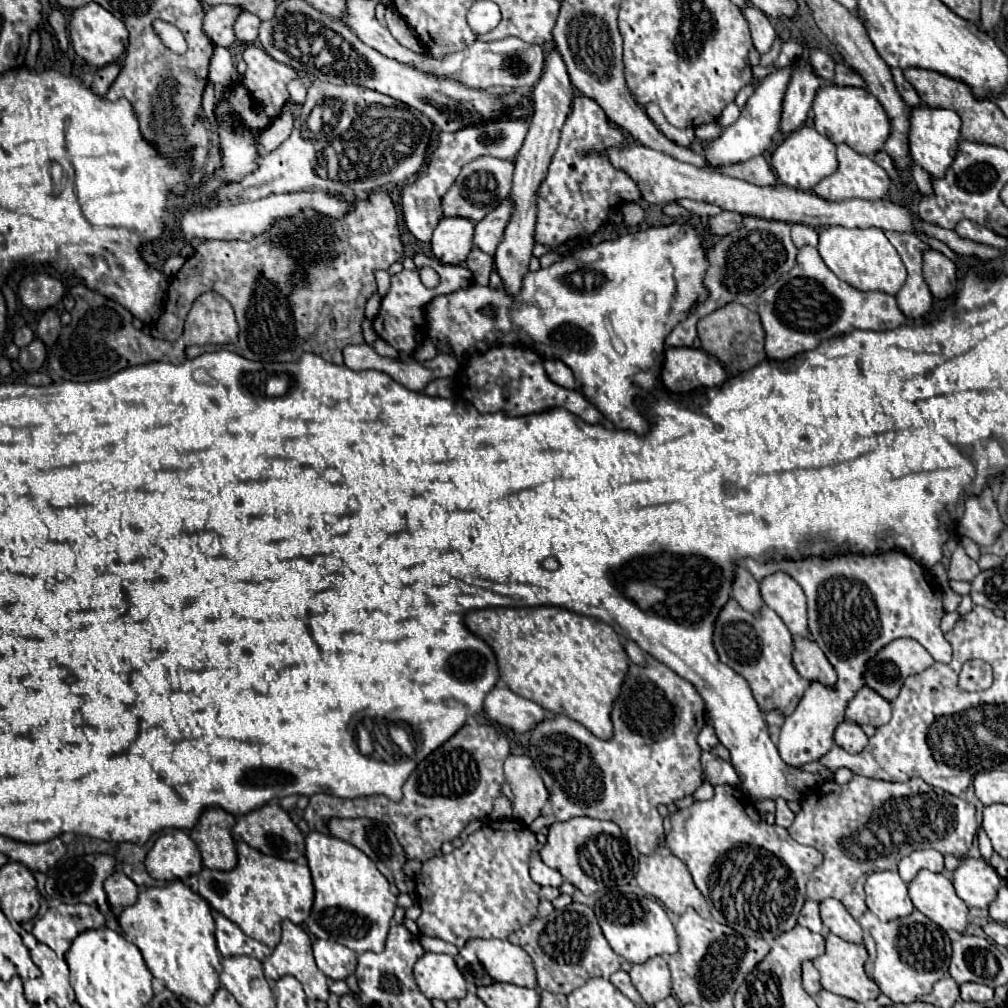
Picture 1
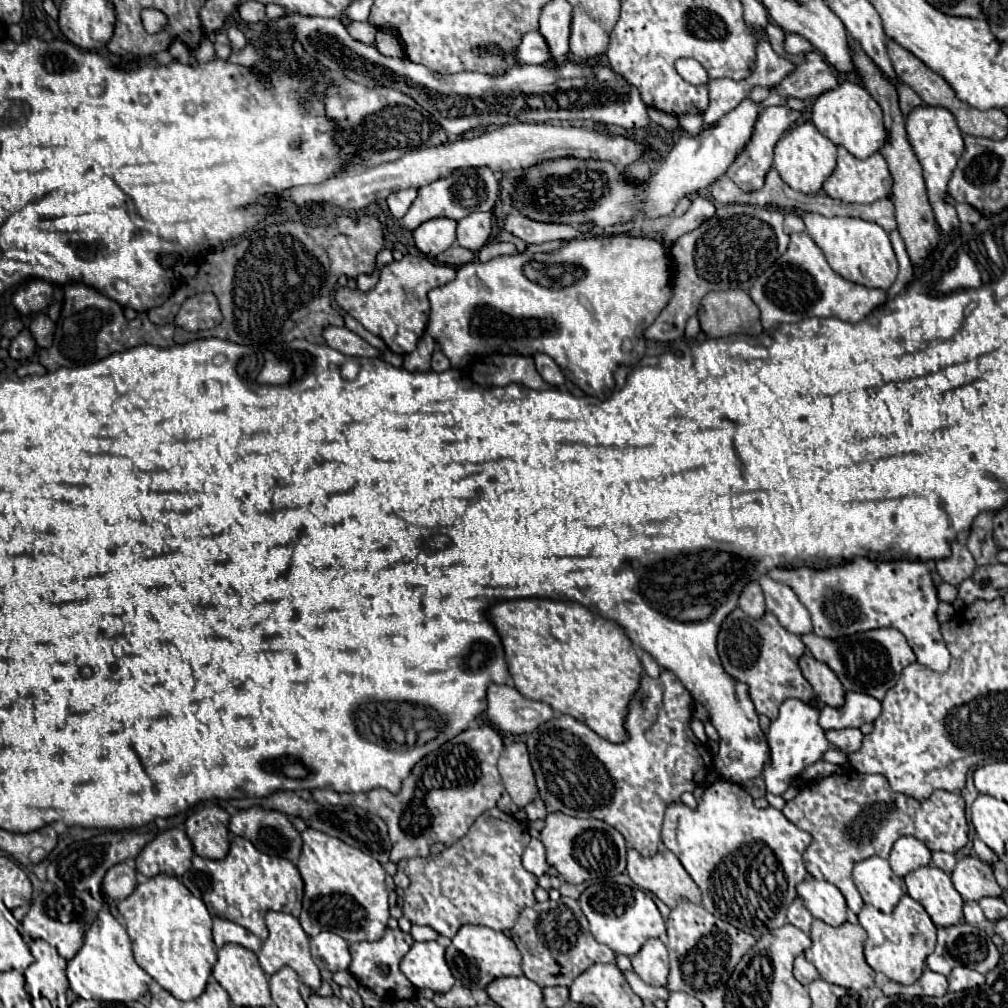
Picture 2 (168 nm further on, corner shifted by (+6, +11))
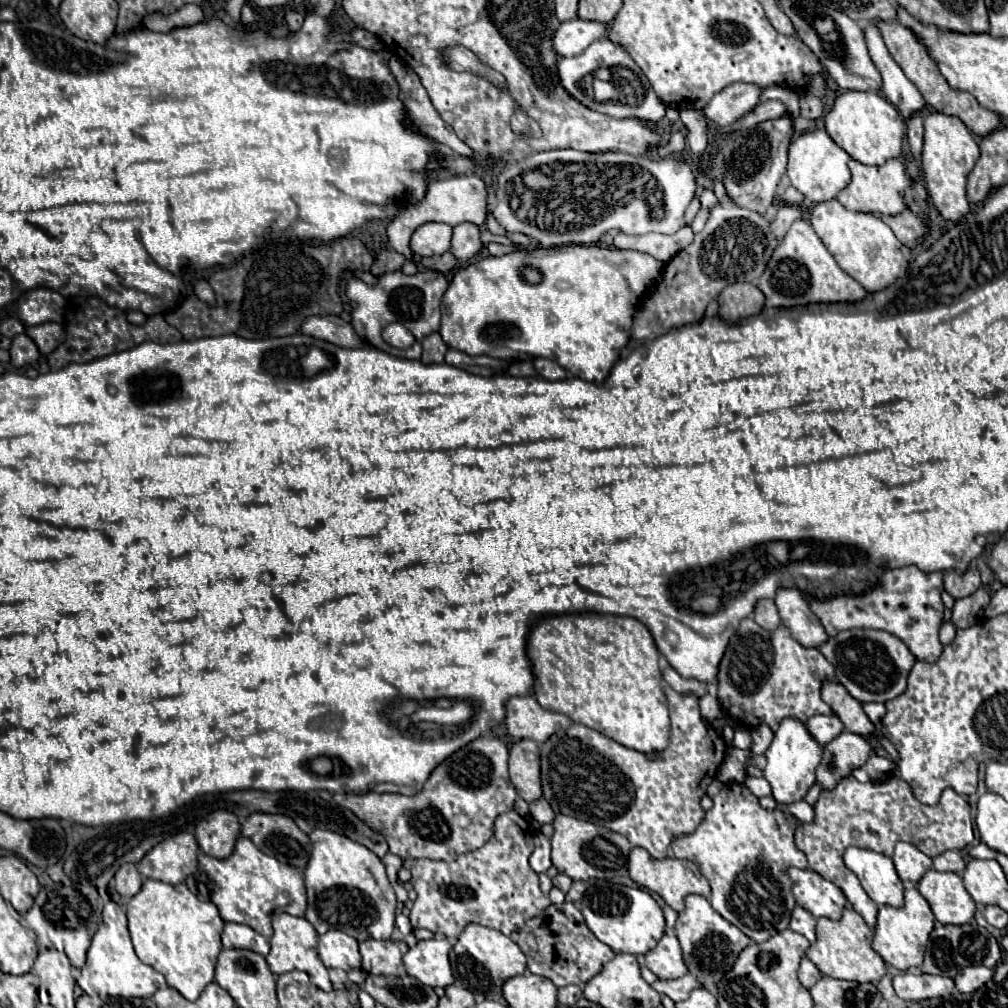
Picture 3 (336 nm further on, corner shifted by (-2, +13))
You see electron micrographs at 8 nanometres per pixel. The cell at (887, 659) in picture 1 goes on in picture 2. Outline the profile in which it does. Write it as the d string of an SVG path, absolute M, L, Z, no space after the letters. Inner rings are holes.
M895 628L867 630L867 632L859 632L855 638L845 636L837 640L805 634L801 636L801 640L819 662L825 662L837 674L845 692L863 692L863 694L871 694L877 700L881 700L887 694L887 690L895 686L895 682L901 676L901 670L915 662L915 654L911 646L903 638L903 634Z

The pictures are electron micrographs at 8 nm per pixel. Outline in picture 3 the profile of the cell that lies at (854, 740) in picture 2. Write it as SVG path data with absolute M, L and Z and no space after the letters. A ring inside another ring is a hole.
M841 732L837 738L833 738L829 744L825 744L823 748L823 764L819 764L819 772L817 772L817 782L821 784L821 788L835 788L835 784L843 778L849 776L853 768L859 768L865 764L865 760L871 754L871 742L855 732Z

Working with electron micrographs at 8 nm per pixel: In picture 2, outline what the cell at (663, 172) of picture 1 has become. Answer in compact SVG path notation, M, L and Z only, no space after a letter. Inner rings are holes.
M511 124L495 128L493 132L485 132L471 140L455 140L443 146L435 148L423 148L413 150L417 154L407 152L399 160L383 162L379 166L367 168L361 174L353 176L337 176L323 184L313 186L297 186L283 194L283 198L295 202L295 204L325 204L325 206L337 206L343 210L361 210L377 200L385 200L391 192L403 190L403 188L423 188L439 178L445 178L447 174L453 174L459 168L491 168L493 172L519 172L527 166L533 166L541 160L553 160L563 156L573 158L597 158L597 160L609 160L617 164L619 168L625 168L633 164L637 158L655 158L657 152L645 150L641 144L625 138L625 136L611 136L611 134L599 134L589 128L577 128L569 124L553 126L553 124Z

